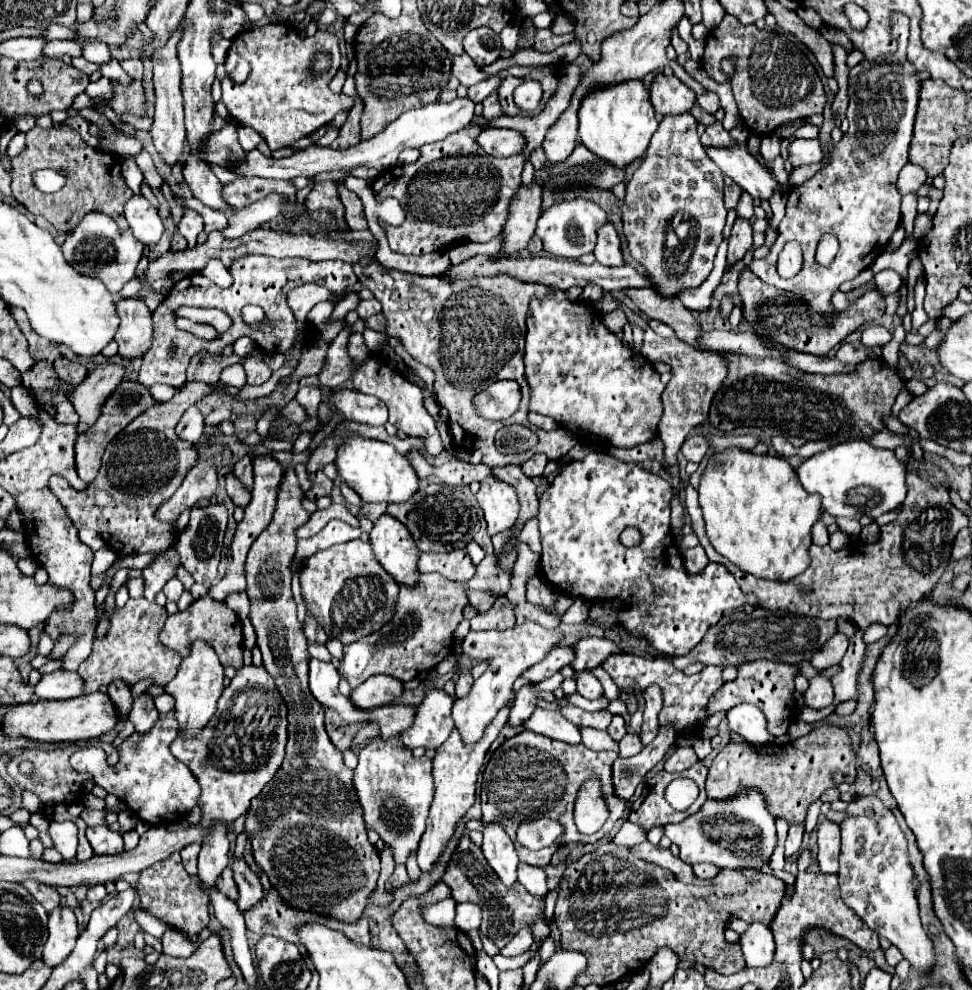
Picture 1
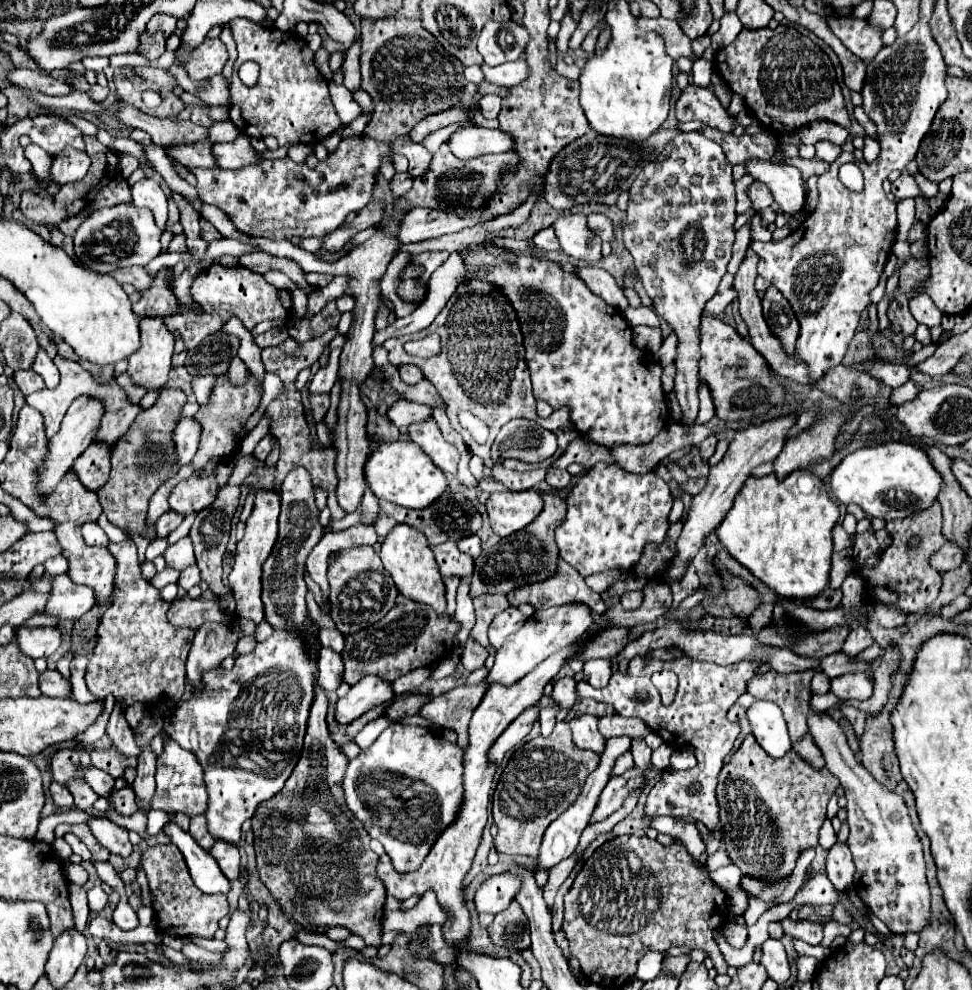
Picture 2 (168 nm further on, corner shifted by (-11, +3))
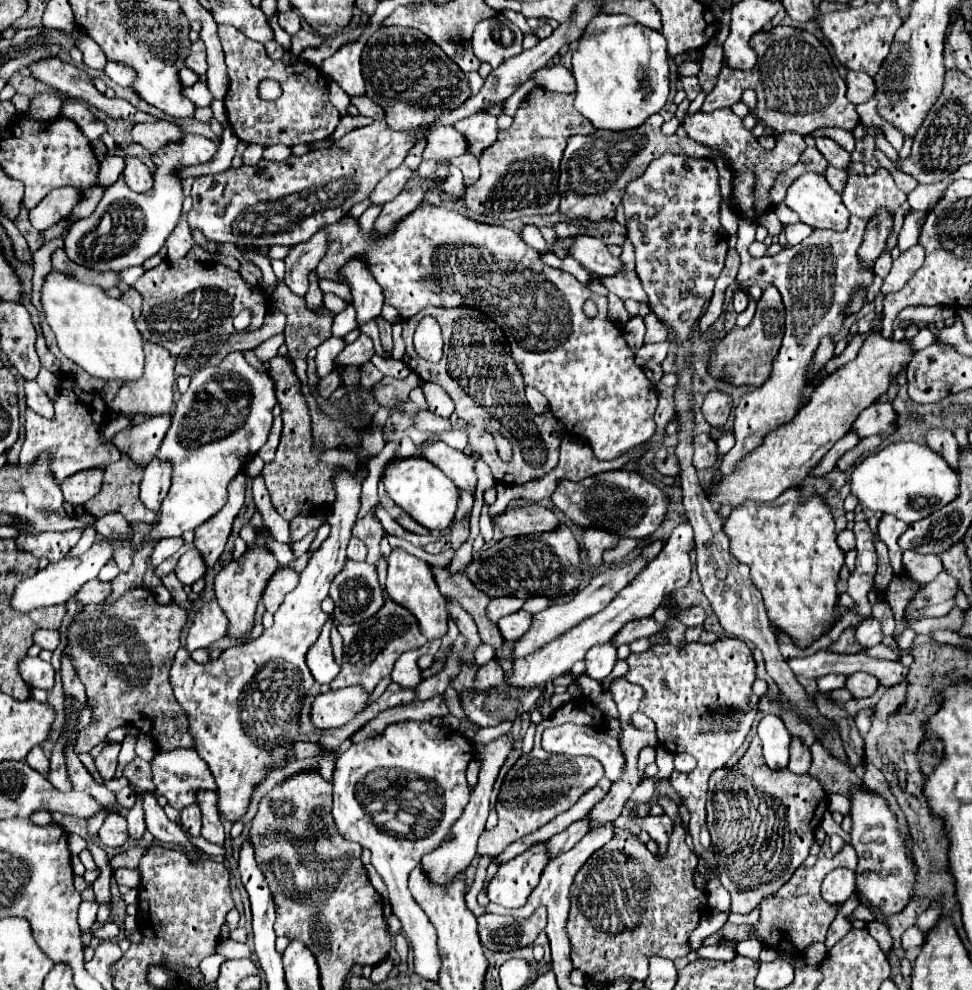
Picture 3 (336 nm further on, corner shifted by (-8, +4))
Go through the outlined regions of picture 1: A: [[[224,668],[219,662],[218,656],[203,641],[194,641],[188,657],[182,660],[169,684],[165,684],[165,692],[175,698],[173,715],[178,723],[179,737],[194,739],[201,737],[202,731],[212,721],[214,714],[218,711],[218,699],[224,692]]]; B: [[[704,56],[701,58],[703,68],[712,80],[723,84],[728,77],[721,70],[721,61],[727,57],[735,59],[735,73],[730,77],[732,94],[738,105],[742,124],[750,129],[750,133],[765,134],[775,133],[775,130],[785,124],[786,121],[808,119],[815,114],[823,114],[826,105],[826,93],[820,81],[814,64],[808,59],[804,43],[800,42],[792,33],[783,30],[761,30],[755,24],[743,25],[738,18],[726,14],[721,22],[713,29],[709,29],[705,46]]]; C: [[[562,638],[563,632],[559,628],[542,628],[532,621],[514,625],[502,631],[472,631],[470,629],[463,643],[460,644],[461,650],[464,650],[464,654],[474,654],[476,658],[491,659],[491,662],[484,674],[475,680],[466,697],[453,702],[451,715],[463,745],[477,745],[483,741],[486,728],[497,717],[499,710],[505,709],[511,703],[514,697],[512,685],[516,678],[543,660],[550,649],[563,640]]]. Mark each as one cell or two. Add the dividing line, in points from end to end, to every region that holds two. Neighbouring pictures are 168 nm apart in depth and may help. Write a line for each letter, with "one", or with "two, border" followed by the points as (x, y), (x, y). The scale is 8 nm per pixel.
A: one
B: one
C: one

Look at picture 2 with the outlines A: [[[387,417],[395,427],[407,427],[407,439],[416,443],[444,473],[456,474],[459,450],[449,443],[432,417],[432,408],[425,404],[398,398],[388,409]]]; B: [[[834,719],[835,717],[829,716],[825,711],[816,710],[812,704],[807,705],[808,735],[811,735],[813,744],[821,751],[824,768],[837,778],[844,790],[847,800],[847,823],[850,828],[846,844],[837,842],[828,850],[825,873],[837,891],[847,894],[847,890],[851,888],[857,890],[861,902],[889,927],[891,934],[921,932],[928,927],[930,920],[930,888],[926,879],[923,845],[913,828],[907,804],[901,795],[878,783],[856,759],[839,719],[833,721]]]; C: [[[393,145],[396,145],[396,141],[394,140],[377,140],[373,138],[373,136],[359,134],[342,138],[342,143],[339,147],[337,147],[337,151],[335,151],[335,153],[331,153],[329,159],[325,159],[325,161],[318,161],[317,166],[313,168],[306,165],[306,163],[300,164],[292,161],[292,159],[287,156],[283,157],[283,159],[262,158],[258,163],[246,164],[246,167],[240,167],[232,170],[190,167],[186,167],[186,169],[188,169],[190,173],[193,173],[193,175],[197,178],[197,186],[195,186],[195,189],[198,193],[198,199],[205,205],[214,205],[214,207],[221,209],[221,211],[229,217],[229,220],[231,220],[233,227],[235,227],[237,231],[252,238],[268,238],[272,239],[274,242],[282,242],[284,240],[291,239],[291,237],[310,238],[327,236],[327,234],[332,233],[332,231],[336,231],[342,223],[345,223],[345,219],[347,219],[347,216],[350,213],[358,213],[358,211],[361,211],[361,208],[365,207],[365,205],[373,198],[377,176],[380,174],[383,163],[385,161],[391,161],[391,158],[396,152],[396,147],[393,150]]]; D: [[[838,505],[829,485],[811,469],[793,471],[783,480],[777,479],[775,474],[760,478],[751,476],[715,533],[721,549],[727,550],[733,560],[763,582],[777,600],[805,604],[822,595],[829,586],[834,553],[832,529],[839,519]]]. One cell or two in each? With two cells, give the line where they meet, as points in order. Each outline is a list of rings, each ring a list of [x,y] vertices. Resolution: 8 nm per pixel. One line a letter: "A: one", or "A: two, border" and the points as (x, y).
A: two, border (431, 416), (425, 421), (415, 422), (407, 427)
B: two, border (846, 844), (855, 867), (853, 876), (854, 887)
C: one
D: one

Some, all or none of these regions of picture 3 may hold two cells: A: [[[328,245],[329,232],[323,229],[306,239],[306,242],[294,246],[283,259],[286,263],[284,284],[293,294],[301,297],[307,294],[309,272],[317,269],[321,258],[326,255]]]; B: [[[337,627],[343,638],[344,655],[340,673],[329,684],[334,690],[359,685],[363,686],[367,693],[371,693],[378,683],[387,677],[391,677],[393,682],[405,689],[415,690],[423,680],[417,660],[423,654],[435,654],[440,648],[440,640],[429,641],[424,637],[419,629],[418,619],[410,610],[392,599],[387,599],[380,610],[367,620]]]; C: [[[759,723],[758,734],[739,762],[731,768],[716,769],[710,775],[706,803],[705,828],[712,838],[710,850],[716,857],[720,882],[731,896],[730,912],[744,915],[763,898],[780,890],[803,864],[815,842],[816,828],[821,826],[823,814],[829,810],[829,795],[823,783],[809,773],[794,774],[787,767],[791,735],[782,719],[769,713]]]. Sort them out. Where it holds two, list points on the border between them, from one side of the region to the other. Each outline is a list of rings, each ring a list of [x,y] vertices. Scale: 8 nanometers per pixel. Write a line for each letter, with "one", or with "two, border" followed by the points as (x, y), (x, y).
A: one
B: two, border (429, 642), (418, 649), (405, 651), (393, 663), (391, 676)
C: two, border (757, 734), (761, 742), (763, 760), (771, 768), (786, 768)

